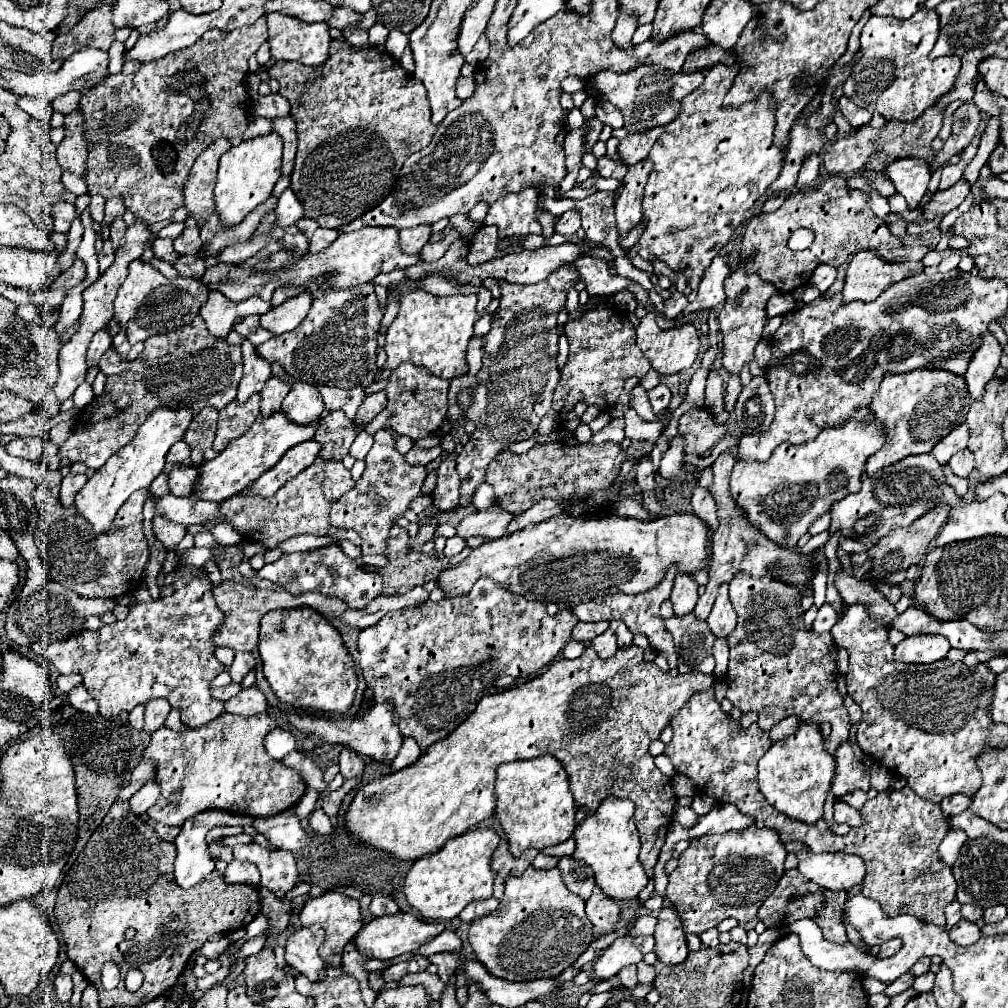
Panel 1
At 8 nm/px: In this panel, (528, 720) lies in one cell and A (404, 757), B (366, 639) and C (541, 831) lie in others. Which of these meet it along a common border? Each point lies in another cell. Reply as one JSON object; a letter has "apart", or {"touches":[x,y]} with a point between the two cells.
{"A":{"touches":[407,766]},"B":{"touches":[459,725]},"C":{"touches":[529,759]}}

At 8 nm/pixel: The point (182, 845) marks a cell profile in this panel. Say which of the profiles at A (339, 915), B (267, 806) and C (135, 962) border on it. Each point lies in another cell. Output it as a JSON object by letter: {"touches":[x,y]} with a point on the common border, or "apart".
{"A":"apart","B":{"touches":[214,809]},"C":{"touches":[173,873]}}

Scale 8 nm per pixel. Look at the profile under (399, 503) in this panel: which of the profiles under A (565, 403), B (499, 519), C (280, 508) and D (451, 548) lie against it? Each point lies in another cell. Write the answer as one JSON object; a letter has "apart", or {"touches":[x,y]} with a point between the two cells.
{"A":"apart","B":"apart","C":{"touches":[343,527]},"D":"apart"}

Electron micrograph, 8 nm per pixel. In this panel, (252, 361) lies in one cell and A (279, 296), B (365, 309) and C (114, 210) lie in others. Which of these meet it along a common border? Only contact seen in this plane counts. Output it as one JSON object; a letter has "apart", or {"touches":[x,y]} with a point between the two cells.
{"A":"apart","B":{"touches":[261,355]},"C":"apart"}

